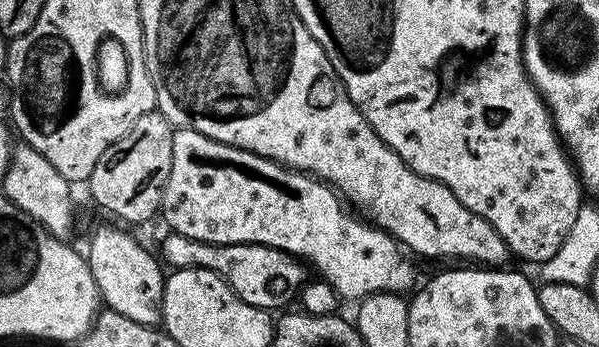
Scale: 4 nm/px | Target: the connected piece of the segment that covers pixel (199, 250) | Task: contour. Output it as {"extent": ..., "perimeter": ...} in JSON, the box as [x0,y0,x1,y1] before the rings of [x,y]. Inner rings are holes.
{"extent":[159,234,307,313],"perimeter":[[[166,234],[161,243],[159,255],[170,268],[198,267],[217,273],[247,305],[257,306],[270,313],[280,312],[289,302],[298,298],[299,292],[307,282],[307,267],[289,251],[271,245],[240,243],[239,245],[215,245],[195,241],[191,237]]]}

